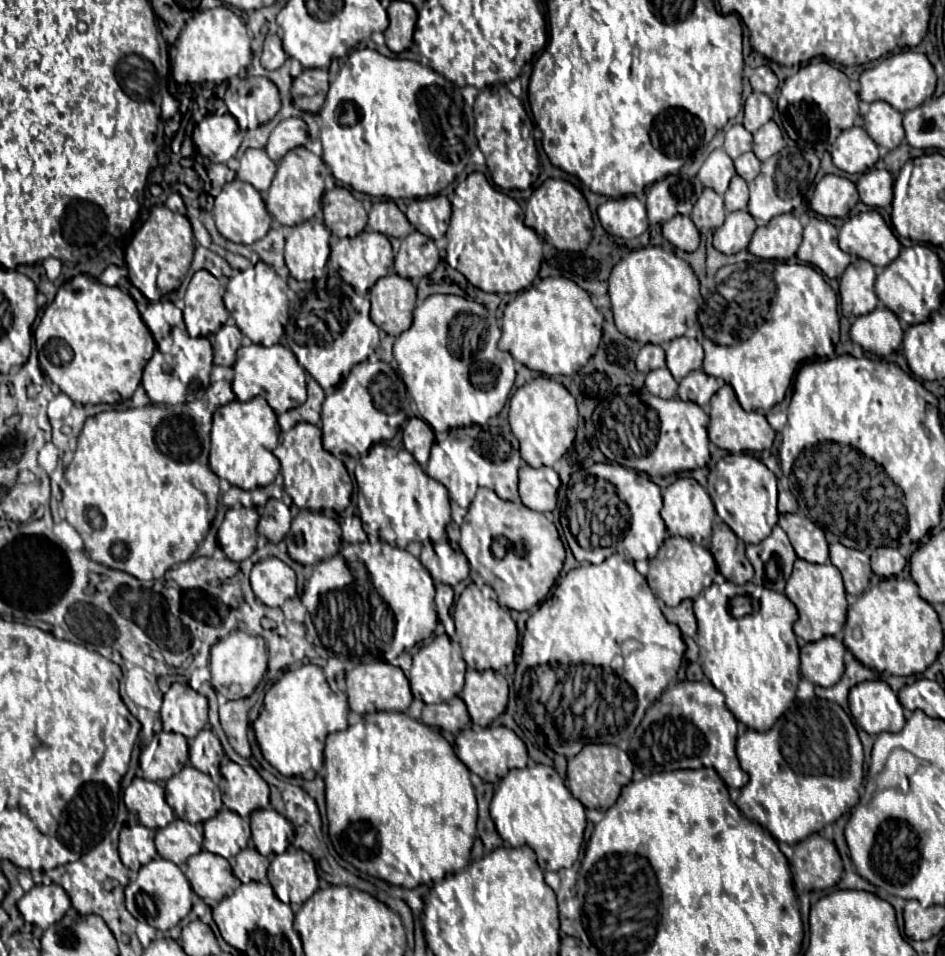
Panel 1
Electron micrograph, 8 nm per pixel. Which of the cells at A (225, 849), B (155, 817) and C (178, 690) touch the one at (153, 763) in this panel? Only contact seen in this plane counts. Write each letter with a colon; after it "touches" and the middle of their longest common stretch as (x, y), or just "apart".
A: apart
B: touches (150, 780)
C: touches (176, 733)

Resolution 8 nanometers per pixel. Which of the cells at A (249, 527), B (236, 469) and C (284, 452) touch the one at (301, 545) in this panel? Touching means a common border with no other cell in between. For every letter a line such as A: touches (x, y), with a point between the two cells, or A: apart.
A: apart
B: apart
C: touches (314, 510)

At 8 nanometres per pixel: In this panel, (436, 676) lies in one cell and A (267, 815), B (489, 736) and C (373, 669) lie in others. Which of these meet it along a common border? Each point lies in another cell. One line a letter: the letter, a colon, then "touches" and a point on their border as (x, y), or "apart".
A: apart
B: apart
C: touches (412, 693)

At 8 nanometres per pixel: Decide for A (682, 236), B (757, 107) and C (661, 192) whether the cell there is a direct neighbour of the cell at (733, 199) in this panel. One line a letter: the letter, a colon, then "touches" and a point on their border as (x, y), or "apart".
A: apart
B: apart
C: apart

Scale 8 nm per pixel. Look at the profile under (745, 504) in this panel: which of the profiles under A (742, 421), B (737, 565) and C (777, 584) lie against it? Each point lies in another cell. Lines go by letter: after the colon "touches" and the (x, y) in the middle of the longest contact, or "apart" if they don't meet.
A: touches (740, 452)
B: touches (733, 531)
C: touches (764, 538)

